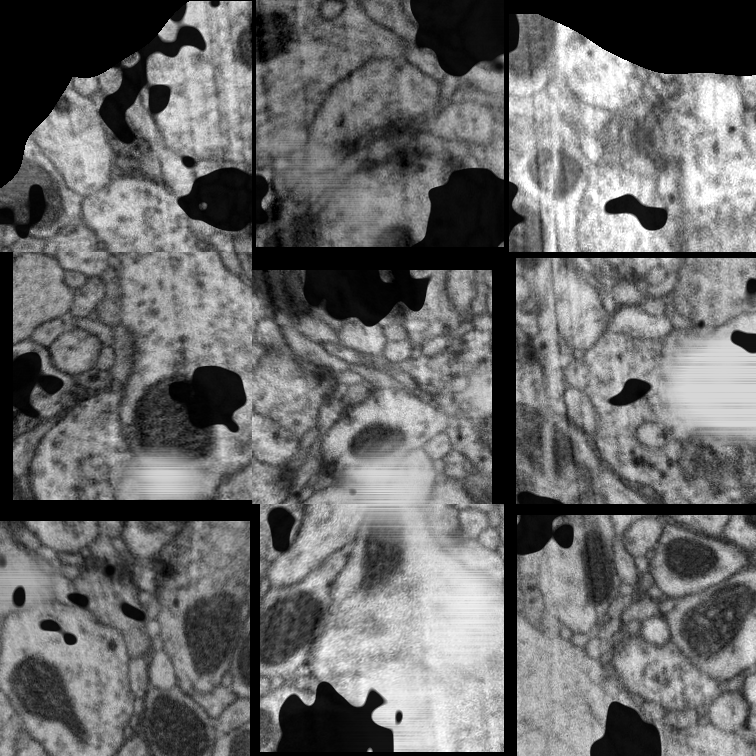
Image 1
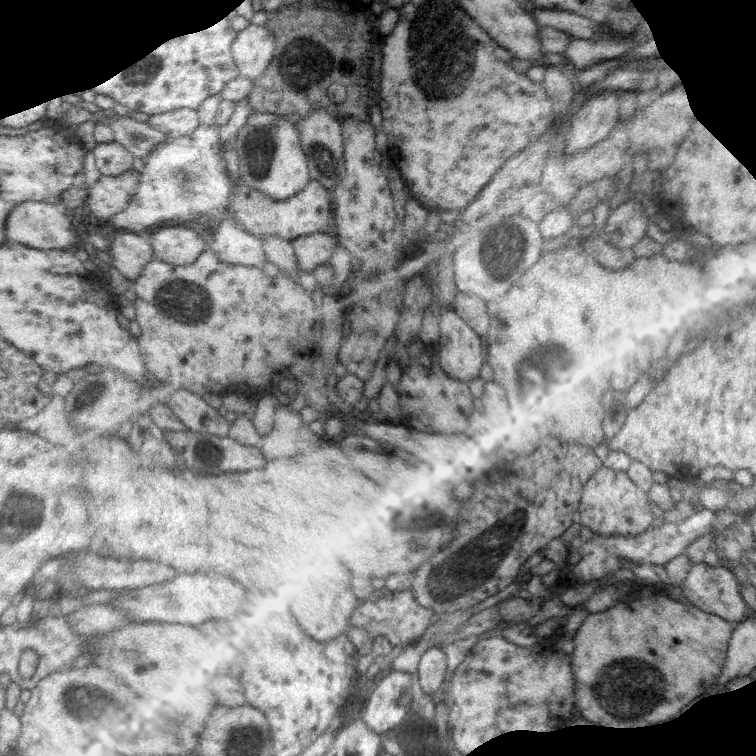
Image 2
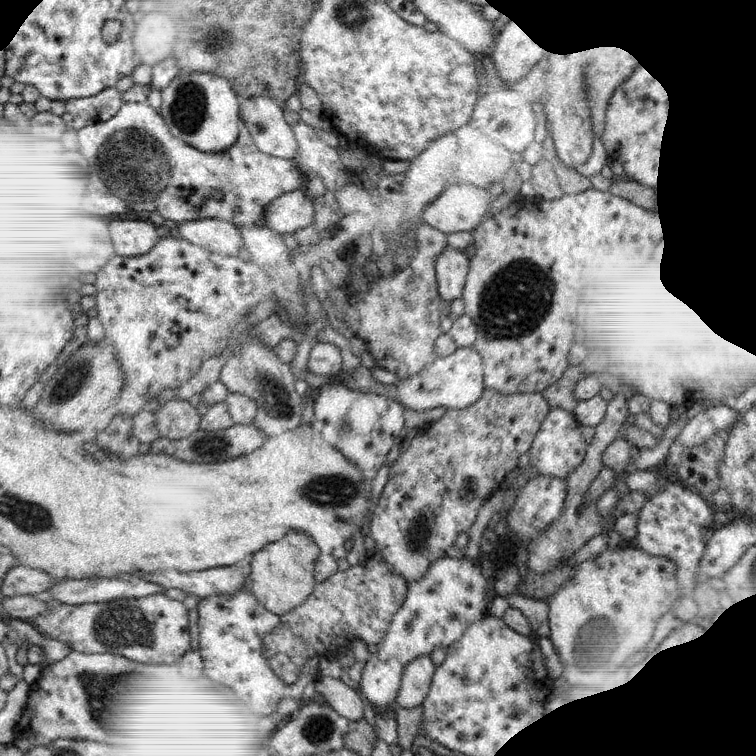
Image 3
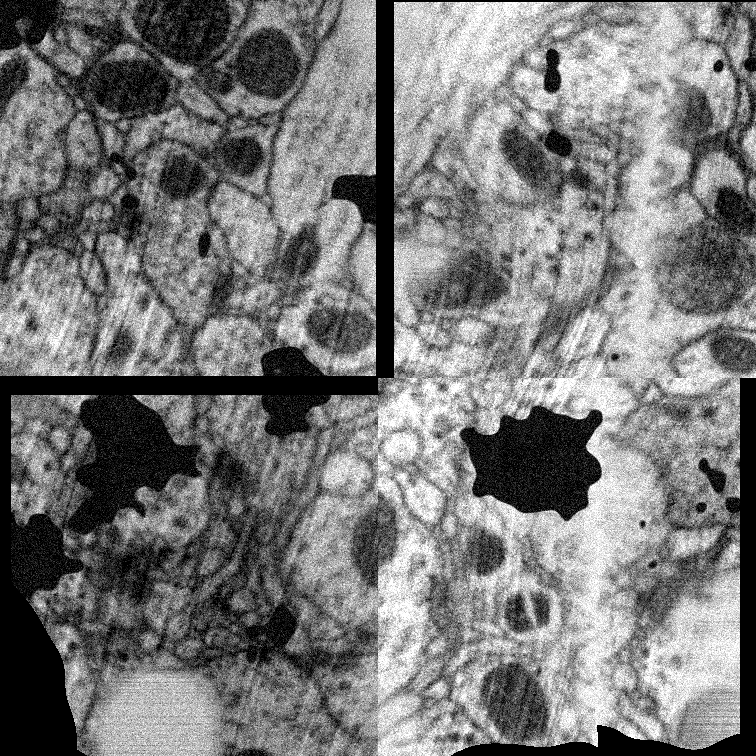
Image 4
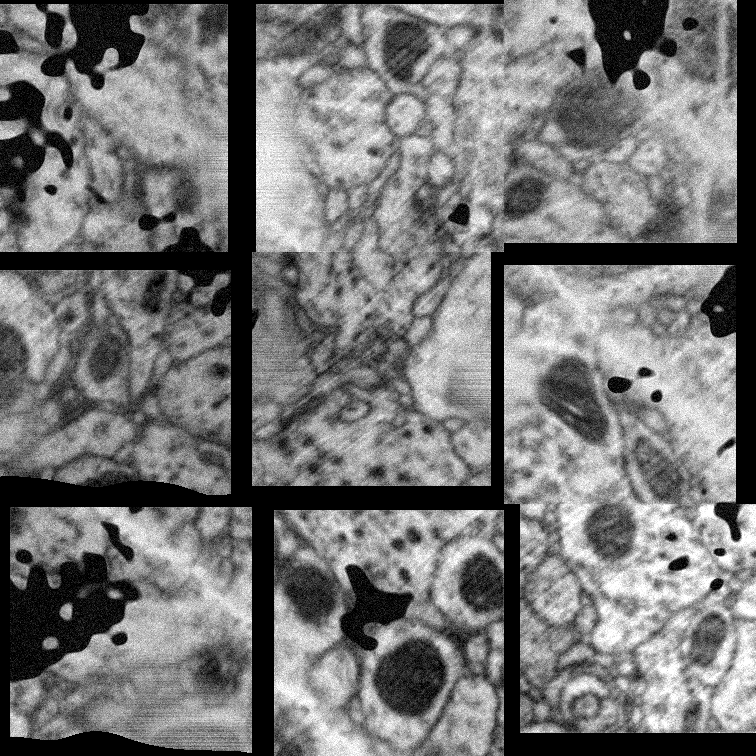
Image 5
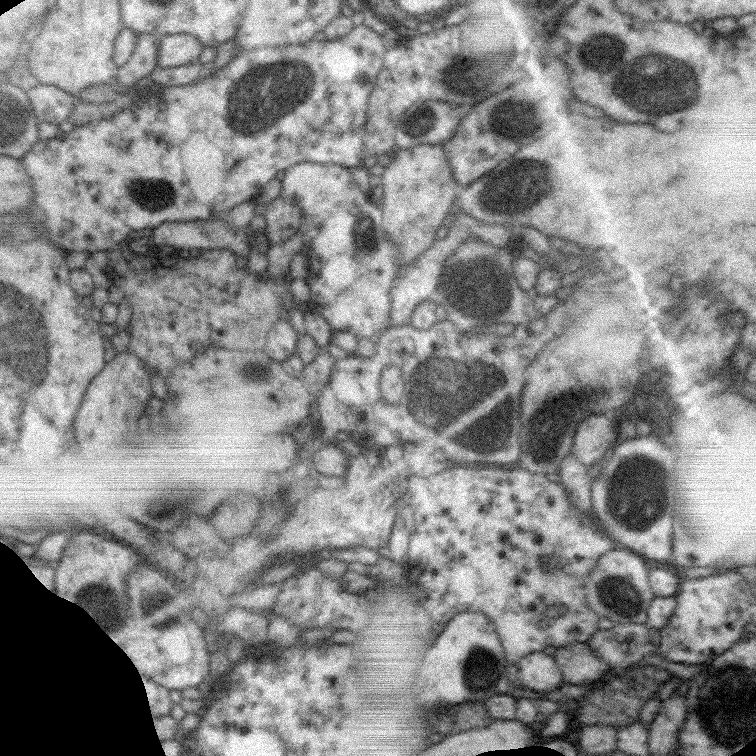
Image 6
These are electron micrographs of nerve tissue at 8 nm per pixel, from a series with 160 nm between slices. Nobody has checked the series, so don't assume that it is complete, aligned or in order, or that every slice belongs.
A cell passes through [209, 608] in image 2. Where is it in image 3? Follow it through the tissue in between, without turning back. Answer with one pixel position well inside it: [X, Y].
[74, 592]

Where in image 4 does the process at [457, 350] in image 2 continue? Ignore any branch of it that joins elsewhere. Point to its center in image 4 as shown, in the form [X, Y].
[426, 502]

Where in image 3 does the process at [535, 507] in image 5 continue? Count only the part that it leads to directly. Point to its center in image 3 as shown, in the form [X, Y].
[605, 616]

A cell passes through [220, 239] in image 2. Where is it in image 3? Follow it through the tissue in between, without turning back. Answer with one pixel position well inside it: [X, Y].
[222, 237]

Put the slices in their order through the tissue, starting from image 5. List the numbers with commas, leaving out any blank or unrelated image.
5, 6, 1, 4, 3, 2

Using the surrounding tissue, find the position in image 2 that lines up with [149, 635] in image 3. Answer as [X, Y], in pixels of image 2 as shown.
[159, 666]

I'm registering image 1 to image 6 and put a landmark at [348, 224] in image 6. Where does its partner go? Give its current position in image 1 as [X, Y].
[335, 443]

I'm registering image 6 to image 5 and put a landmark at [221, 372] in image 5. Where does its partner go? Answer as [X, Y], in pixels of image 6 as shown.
[613, 61]

